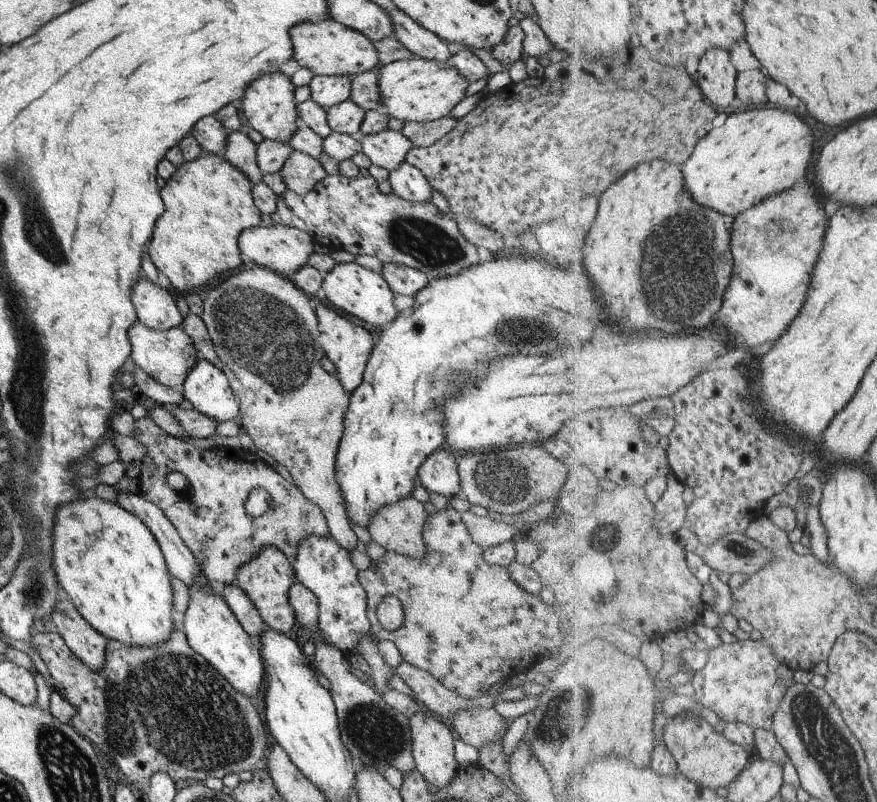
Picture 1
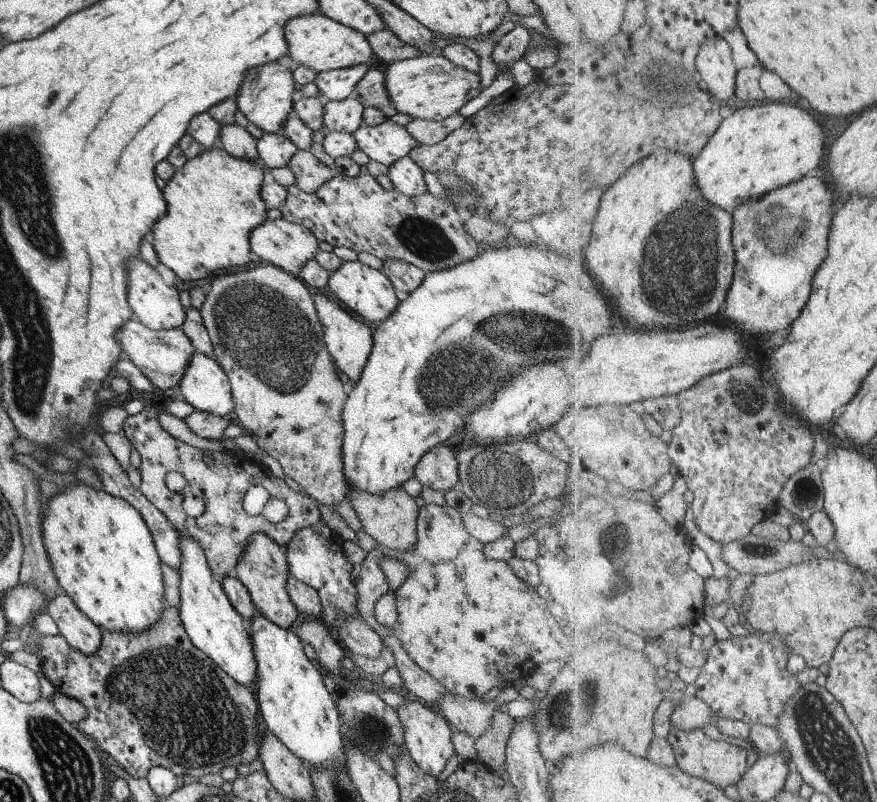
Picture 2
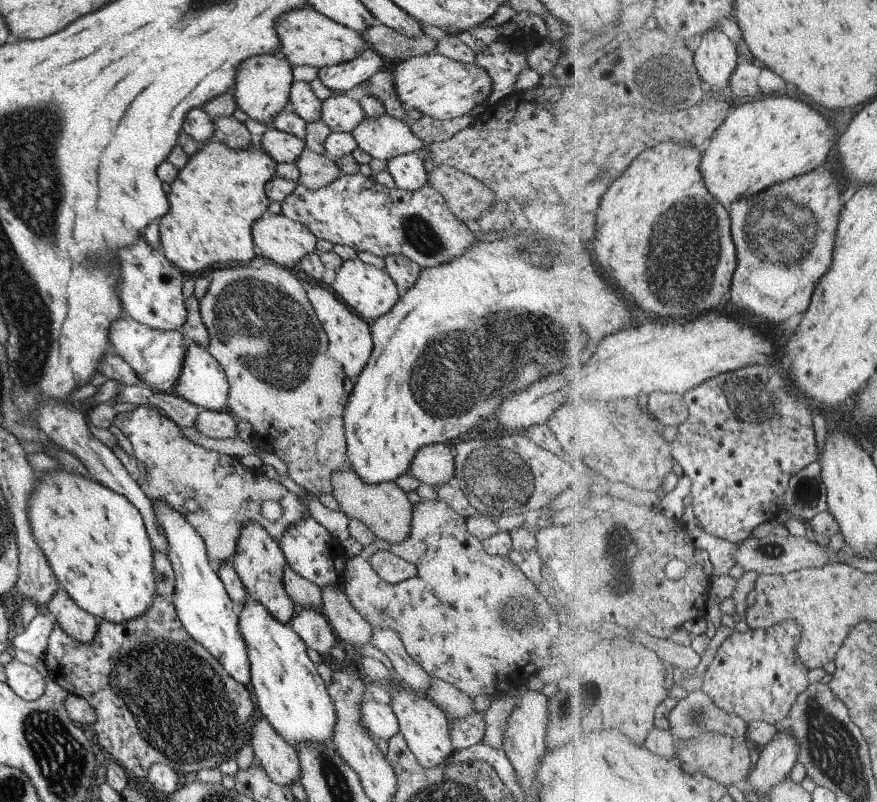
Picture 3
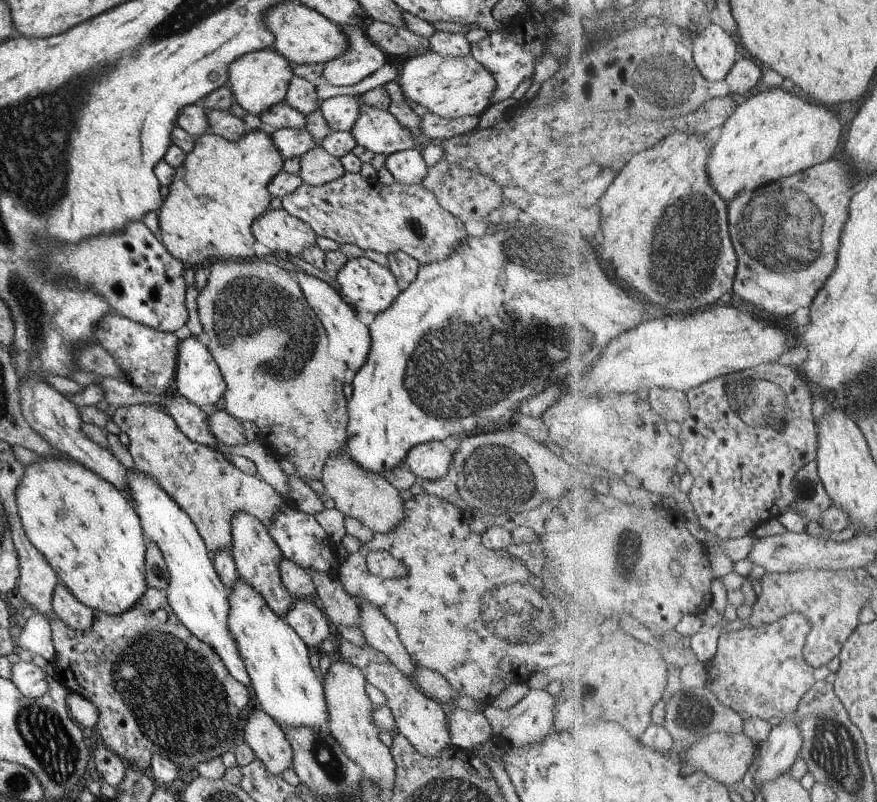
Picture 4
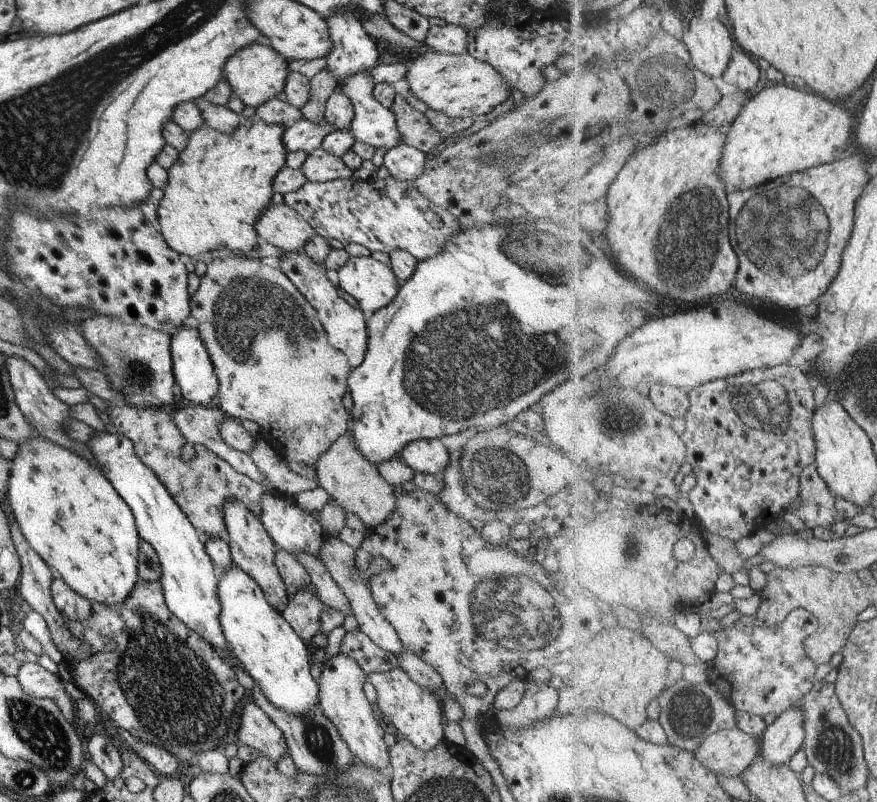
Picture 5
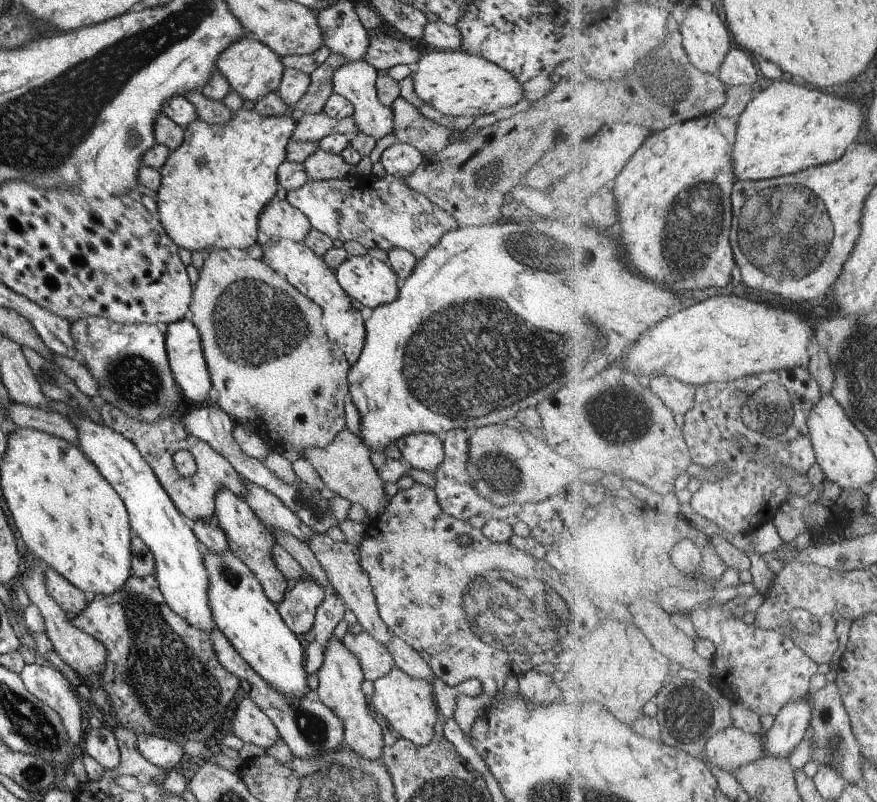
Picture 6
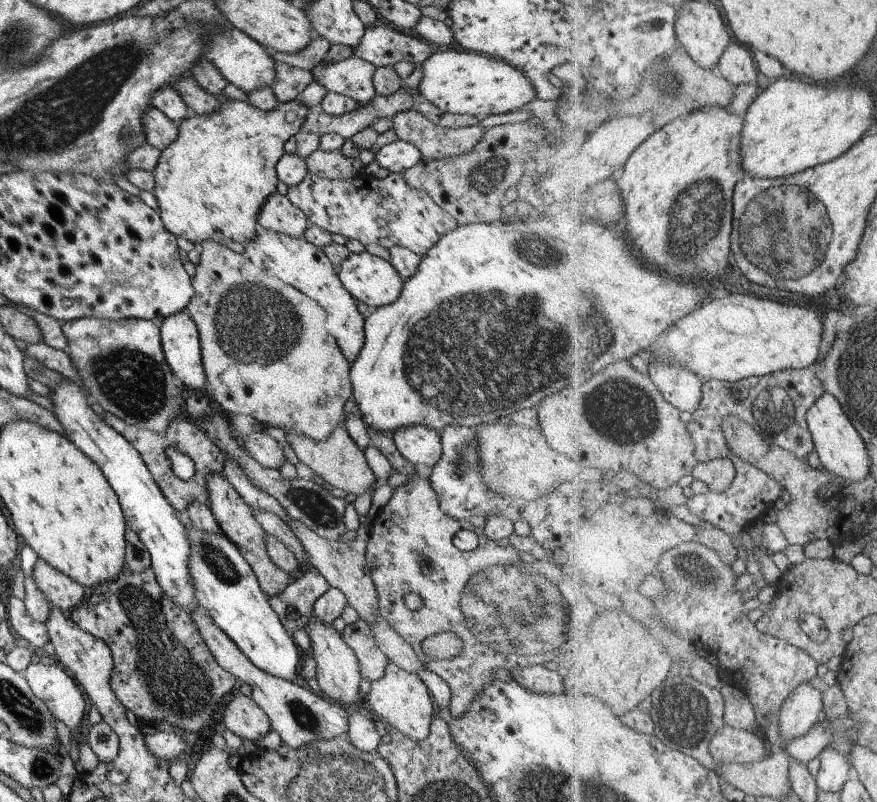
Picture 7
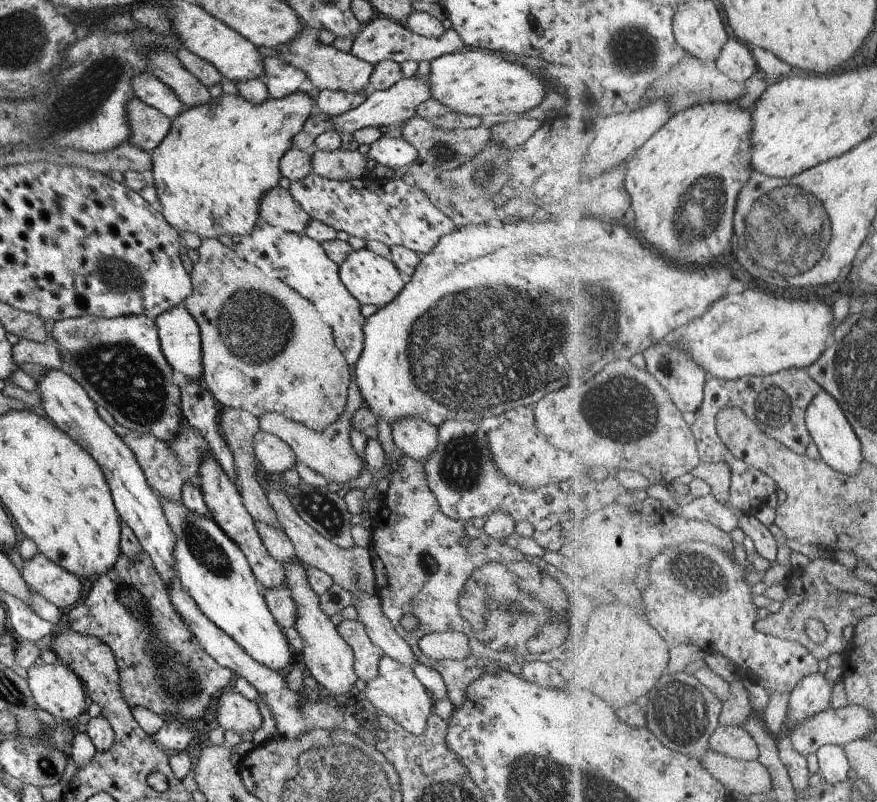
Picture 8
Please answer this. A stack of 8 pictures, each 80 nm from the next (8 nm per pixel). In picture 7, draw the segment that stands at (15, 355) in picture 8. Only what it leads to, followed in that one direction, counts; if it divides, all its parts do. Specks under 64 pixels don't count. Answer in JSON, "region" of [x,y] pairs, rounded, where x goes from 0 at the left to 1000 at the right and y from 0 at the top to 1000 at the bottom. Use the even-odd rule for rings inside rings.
{"region":[[[49,426],[29,430],[29,433],[24,436],[26,444],[35,444],[38,449],[42,449],[44,454],[49,454],[56,459],[56,461],[60,461],[60,464],[65,464],[65,466],[70,466],[71,470],[76,470],[81,473],[86,479],[89,479],[94,488],[100,495],[99,489],[96,486],[96,483],[88,469],[86,458],[81,454],[79,445],[71,436],[65,436],[64,434],[54,431]]]}

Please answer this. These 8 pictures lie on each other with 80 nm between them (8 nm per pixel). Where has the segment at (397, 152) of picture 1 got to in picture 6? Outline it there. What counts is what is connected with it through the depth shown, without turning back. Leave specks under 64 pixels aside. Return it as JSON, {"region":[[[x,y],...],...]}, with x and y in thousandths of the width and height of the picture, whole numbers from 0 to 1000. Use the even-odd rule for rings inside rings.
{"region":[[[396,76],[379,90],[379,115],[400,127],[401,146],[406,155],[406,166],[424,170],[428,175],[447,165],[447,140],[438,133],[429,121],[426,102],[430,89],[418,76]]]}

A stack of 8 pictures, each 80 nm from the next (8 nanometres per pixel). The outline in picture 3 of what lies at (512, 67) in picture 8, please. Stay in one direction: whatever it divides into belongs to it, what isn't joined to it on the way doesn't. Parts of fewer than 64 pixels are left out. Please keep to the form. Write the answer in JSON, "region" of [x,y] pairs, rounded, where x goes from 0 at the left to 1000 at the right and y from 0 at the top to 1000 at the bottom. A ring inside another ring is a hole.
{"region":[[[494,64],[455,77],[446,90],[453,122],[460,135],[474,135],[495,148],[528,145],[558,120],[560,101],[551,84],[539,79],[515,76]]]}

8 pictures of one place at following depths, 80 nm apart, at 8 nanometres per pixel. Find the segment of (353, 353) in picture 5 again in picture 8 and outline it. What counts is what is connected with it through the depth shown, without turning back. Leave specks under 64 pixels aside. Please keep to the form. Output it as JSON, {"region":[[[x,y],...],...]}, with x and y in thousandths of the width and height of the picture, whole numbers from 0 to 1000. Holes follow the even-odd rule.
{"region":[[[293,274],[278,293],[263,296],[263,312],[270,322],[292,332],[300,343],[323,350],[348,375],[352,375],[367,400],[379,411],[381,430],[396,450],[398,459],[408,450],[414,434],[410,379],[398,367],[385,345],[385,332],[368,314],[366,305],[347,289],[335,291]]]}

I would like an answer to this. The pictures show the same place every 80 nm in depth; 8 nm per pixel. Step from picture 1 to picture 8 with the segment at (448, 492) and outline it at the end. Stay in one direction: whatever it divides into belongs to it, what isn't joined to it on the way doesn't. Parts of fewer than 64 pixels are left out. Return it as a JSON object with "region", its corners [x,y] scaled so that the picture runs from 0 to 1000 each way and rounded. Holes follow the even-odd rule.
{"region":[[[480,519],[453,522],[445,529],[445,535],[453,565],[482,579],[495,562],[497,534]]]}

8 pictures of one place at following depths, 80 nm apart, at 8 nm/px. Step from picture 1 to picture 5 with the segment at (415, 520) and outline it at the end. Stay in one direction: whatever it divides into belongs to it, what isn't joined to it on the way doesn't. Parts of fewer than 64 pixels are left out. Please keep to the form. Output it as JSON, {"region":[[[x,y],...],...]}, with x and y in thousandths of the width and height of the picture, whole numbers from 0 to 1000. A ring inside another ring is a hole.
{"region":[[[399,534],[387,542],[373,561],[360,571],[358,581],[363,606],[390,631],[392,638],[407,641],[418,660],[434,653],[449,636],[448,607],[434,596],[428,580],[408,565]]]}

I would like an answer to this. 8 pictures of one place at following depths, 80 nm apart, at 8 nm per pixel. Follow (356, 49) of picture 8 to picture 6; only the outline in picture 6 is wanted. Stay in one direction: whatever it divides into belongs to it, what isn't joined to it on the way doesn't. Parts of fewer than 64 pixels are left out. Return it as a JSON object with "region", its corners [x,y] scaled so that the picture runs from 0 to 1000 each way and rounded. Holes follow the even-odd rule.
{"region":[[[431,40],[426,45],[420,46],[415,75],[429,89],[436,89],[450,81],[471,84],[480,70],[482,69],[469,52]]]}

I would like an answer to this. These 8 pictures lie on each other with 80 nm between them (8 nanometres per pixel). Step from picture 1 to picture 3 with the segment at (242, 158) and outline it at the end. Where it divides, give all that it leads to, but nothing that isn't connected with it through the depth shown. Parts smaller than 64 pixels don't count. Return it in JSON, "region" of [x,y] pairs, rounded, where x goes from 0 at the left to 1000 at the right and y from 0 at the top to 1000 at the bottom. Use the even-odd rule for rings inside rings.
{"region":[[[249,145],[242,147],[243,165],[241,172],[258,180],[263,186],[284,185],[290,177],[282,160],[267,146]]]}

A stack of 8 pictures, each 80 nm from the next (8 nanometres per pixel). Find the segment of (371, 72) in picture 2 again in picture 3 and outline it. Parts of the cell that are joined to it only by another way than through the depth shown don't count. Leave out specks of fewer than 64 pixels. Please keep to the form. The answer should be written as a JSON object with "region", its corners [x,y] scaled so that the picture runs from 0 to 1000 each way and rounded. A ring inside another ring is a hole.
{"region":[[[430,89],[420,100],[417,115],[430,121],[438,132],[438,141],[453,150],[462,147],[464,136],[460,135],[457,126],[453,122],[448,105],[447,92],[444,89]]]}

